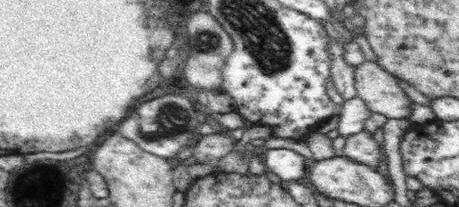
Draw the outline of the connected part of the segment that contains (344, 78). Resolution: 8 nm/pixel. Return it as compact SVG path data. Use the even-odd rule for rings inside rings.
M330 39L329 48L330 54L332 54L330 73L338 93L340 93L344 102L355 98L357 96L354 81L355 69L344 62L344 46Z

